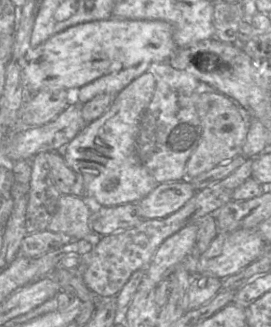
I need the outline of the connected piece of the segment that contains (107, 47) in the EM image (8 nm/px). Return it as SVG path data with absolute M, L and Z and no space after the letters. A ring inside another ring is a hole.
M110 17L80 23L54 34L27 51L22 70L23 86L28 94L58 89L74 92L104 75L142 63L166 62L177 48L173 40L173 27L162 20Z

